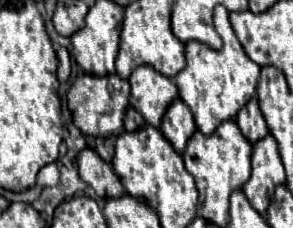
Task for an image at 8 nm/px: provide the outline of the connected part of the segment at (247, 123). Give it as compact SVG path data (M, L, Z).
M251 99L237 115L237 125L241 129L241 133L245 135L245 139L253 145L257 143L257 139L263 139L265 135L269 135L267 123L261 115L261 109L257 105L257 99Z

